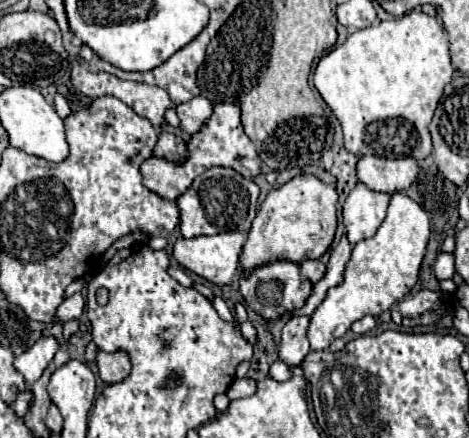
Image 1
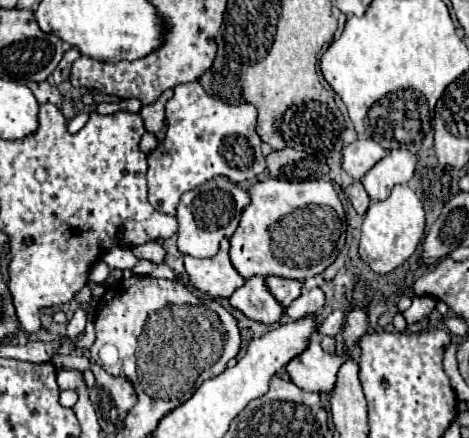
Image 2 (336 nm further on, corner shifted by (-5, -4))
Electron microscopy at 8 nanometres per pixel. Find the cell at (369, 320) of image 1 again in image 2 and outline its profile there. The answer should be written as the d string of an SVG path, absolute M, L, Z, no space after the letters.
M334 310L332 314L328 314L328 316L316 326L316 334L336 336L336 334L342 330L342 322L344 322L344 312L342 312L342 310Z

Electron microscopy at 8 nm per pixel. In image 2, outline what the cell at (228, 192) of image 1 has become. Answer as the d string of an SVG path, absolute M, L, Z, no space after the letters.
M214 178L186 194L182 194L178 204L178 250L196 258L212 258L218 252L220 240L230 238L238 228L244 206L250 204L246 190L238 188L228 178Z

